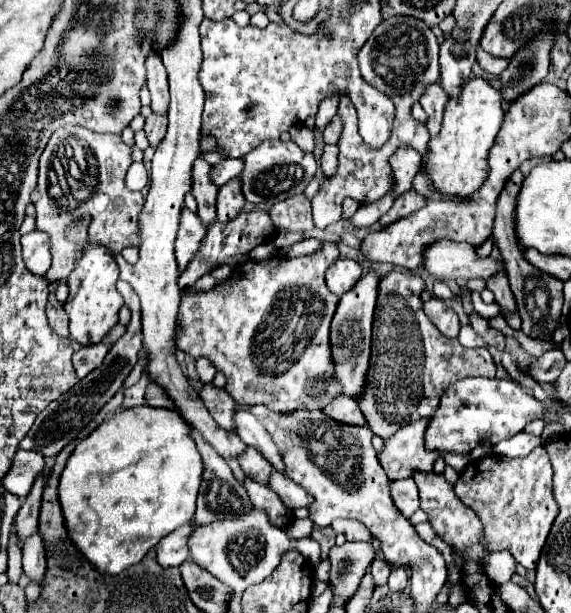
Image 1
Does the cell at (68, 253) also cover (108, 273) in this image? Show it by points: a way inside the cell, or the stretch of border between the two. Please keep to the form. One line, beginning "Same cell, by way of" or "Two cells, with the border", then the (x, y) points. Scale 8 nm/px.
Two cells, with the border (66, 281), (70, 277), (70, 274), (72, 274), (72, 272), (75, 270), (77, 261), (79, 261), (80, 256), (85, 252), (86, 247)

